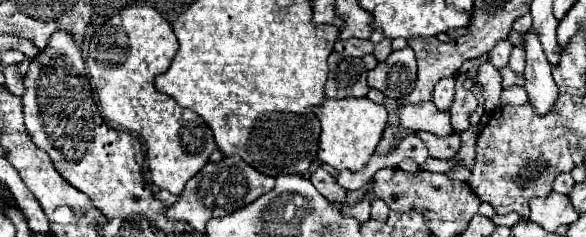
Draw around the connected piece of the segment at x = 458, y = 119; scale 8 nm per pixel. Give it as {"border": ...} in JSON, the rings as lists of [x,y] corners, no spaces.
{"border":[[[458,75],[456,77],[456,99],[454,99],[452,107],[450,107],[450,119],[452,119],[454,133],[468,131],[470,115],[478,107],[478,101],[476,101],[474,93],[468,89],[468,85],[464,81],[468,81],[466,75]]]}

